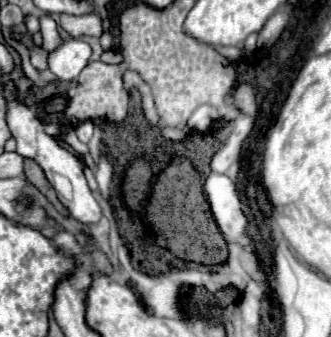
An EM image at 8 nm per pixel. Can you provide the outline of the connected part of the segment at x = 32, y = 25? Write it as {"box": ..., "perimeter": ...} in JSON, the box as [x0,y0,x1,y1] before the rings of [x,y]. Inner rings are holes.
{"box":[24,16,42,45],"perimeter":[[[25,16],[24,23],[27,30],[33,35],[33,39],[37,45],[42,44],[42,36],[39,28],[39,20],[34,16]]]}

